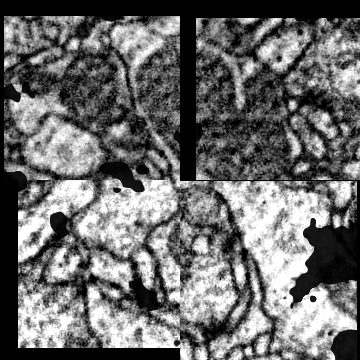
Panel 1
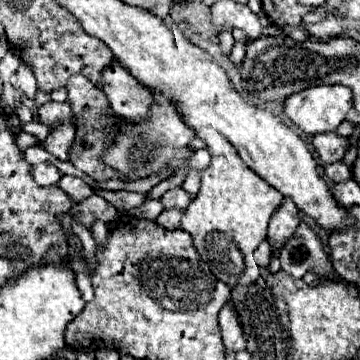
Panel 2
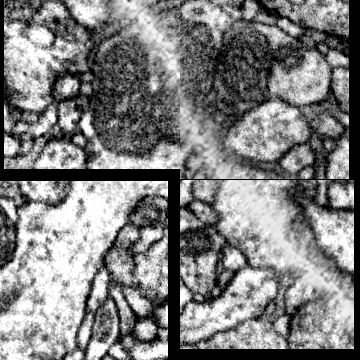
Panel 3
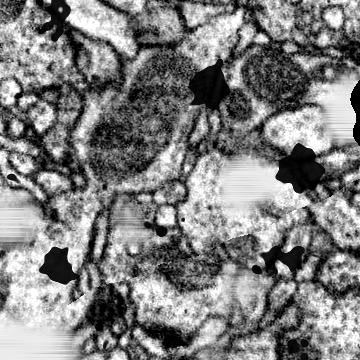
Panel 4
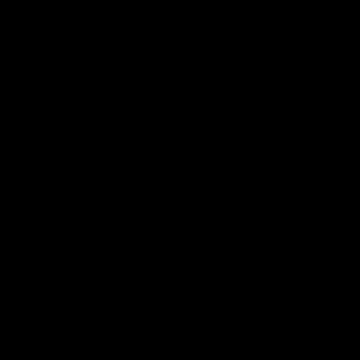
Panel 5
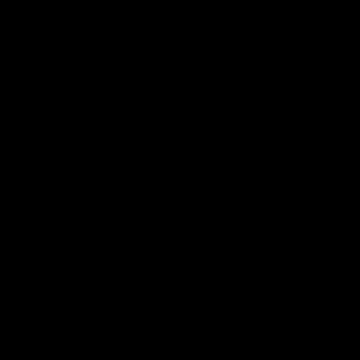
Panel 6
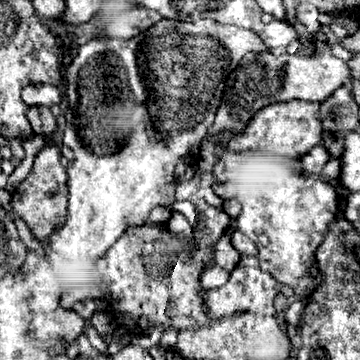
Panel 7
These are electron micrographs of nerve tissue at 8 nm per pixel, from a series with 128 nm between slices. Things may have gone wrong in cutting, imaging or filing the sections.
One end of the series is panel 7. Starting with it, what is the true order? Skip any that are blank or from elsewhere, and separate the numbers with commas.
7, 3, 1, 4, 2

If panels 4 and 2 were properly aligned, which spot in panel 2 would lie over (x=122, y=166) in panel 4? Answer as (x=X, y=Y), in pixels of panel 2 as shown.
(x=138, y=172)

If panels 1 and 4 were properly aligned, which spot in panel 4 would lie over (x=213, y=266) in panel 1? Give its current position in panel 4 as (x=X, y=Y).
(x=129, y=271)

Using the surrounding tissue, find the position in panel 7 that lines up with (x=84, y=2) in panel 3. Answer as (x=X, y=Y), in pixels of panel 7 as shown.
(x=66, y=19)

